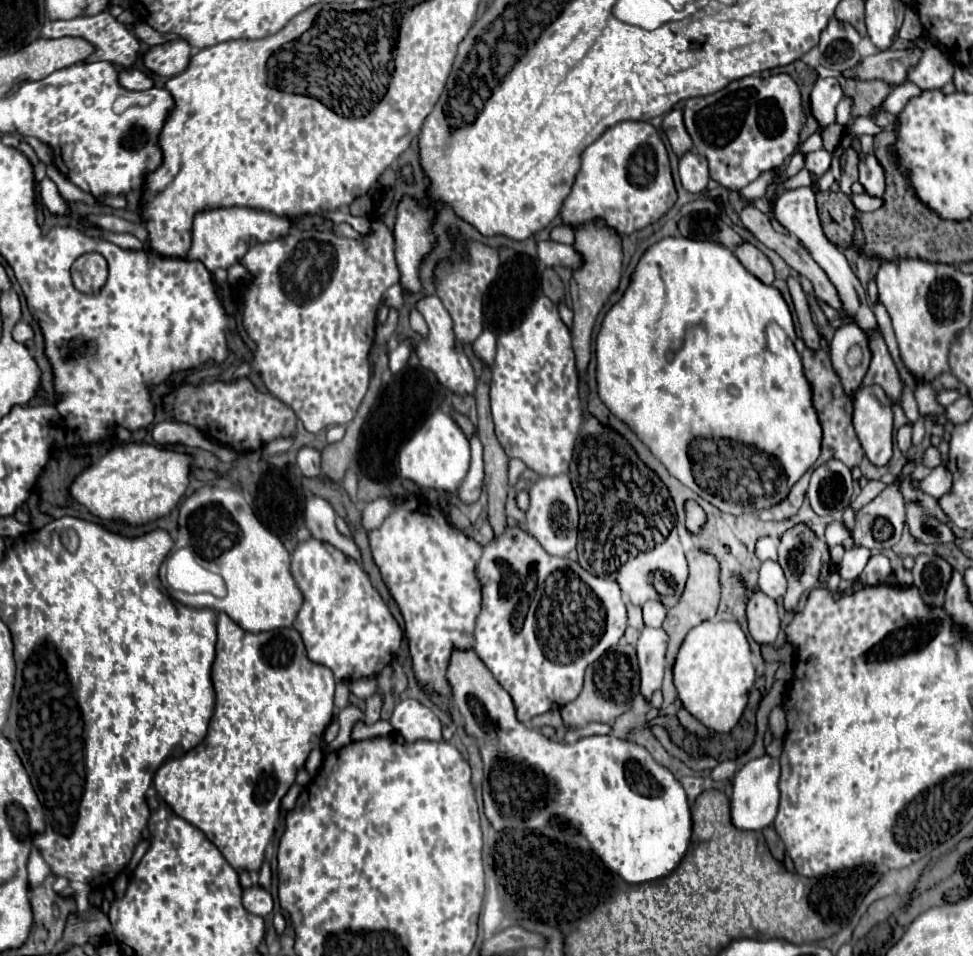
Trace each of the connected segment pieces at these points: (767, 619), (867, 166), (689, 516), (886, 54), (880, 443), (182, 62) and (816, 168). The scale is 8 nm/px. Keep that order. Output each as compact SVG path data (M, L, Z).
M756 591L746 607L748 631L758 645L774 645L780 633L780 617L776 611L776 601L768 599L762 591Z
M866 155L860 161L860 183L864 185L868 195L874 195L874 197L884 195L884 183L886 183L884 167L874 155Z
M686 503L686 527L696 533L704 523L704 511L696 507L696 503Z
M922 49L902 51L878 51L864 57L856 69L848 69L844 75L862 81L884 81L888 85L902 85L908 81L908 71L920 61Z
M876 385L860 387L854 395L854 429L864 455L874 467L884 467L892 459L892 405Z
M176 39L152 47L144 55L144 65L158 75L174 77L188 67L190 57L192 57L192 47L184 39Z
M820 149L820 151L814 151L814 153L808 153L806 155L806 167L816 175L816 177L822 177L832 165L832 153L828 153L826 149Z

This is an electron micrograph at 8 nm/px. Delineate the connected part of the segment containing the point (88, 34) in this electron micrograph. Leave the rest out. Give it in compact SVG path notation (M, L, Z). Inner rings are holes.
M102 11L94 17L88 15L80 15L76 19L70 21L62 21L62 23L46 23L40 31L42 39L60 39L60 37L82 37L88 43L94 45L94 53L86 59L86 63L94 63L94 61L108 61L114 65L122 65L122 67L132 67L136 63L136 59L140 57L140 39L136 37L136 33L126 27L124 23L116 21L114 15L110 15L108 11Z

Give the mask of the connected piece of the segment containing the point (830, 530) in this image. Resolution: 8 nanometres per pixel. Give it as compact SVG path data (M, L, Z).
M830 523L830 525L826 527L826 531L824 531L824 539L826 539L826 543L828 543L830 547L840 543L840 545L844 545L844 547L848 549L848 547L854 545L850 533L842 527L842 523Z

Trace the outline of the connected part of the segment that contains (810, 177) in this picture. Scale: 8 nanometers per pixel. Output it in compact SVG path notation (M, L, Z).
M803 168L797 175L780 184L774 197L788 189L810 186L814 182L814 179L814 175L806 168Z

